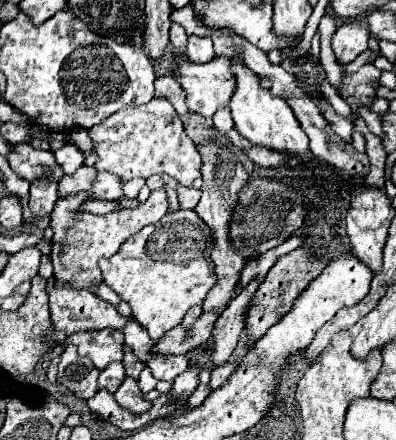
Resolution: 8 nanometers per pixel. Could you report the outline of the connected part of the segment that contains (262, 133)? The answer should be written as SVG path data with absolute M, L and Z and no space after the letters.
M236 51L236 55L232 57L232 71L236 75L236 91L230 99L230 111L232 111L234 127L240 131L240 135L246 137L252 145L262 145L262 147L270 147L286 155L292 155L294 159L298 159L302 167L310 163L312 153L308 149L308 137L302 131L300 123L296 121L290 105L284 99L278 99L276 95L272 95L270 89L264 89L260 85L262 77L242 63L240 51Z

